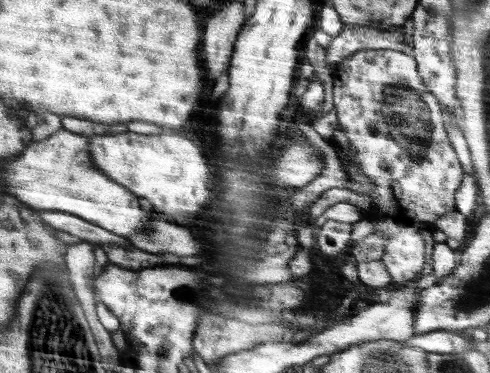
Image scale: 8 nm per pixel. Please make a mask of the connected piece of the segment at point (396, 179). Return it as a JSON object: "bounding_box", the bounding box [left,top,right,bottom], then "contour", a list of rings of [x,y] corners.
{"bounding_box":[331,50,464,286],"contour":[[[360,50],[342,60],[331,75],[334,79],[333,105],[338,114],[338,124],[348,140],[348,148],[337,143],[332,144],[334,154],[340,161],[342,170],[347,173],[348,190],[362,194],[362,186],[348,174],[354,163],[368,180],[372,180],[372,207],[364,212],[364,218],[378,221],[375,231],[380,232],[382,236],[386,234],[386,247],[381,262],[388,268],[392,281],[398,286],[412,284],[413,281],[420,280],[420,277],[424,276],[424,268],[428,268],[425,254],[428,240],[424,240],[424,229],[434,228],[436,220],[440,220],[440,216],[444,216],[446,212],[457,211],[456,190],[460,188],[464,178],[464,170],[450,145],[444,127],[442,106],[423,84],[418,66],[408,53],[394,50]]]}

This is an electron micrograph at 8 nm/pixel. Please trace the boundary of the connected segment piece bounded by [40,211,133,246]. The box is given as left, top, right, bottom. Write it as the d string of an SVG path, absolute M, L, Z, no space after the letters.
M40 211L40 214L44 216L47 224L71 233L83 241L91 241L96 244L120 244L120 246L132 246L133 244L130 237L116 234L71 212Z

